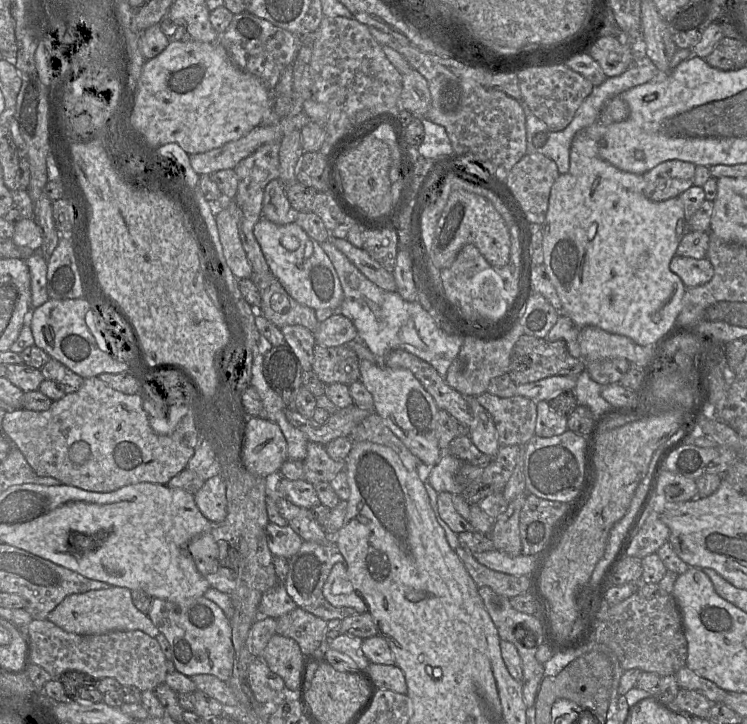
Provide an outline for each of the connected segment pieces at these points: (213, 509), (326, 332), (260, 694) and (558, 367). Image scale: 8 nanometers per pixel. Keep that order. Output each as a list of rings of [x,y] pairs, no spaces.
[[[215,475],[206,480],[197,493],[195,503],[211,523],[223,522],[227,514],[226,484],[221,475]]]
[[[340,313],[319,323],[313,335],[315,343],[323,347],[344,345],[358,337],[352,321]]]
[[[261,656],[254,657],[249,664],[247,683],[260,703],[272,701],[285,687],[284,680],[269,669]]]
[[[524,334],[512,348],[508,375],[515,384],[521,385],[551,376],[578,376],[585,368],[586,361],[582,358],[572,357],[564,340],[551,342]]]

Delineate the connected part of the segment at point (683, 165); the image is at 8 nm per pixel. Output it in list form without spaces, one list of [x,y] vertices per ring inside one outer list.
[[[668,160],[643,174],[646,198],[661,202],[679,197],[693,186],[696,165],[681,160]]]

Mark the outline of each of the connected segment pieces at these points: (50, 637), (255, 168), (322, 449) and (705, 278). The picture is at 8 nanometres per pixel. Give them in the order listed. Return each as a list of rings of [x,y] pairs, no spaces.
[[[48,619],[32,620],[28,626],[30,663],[45,669],[53,678],[67,671],[86,673],[89,678],[111,677],[122,686],[135,686],[141,692],[164,683],[166,658],[155,638],[140,630],[112,631],[100,635],[79,635],[58,627]]]
[[[280,142],[264,144],[234,168],[238,178],[235,202],[240,209],[239,235],[255,275],[265,275],[270,272],[261,247],[254,236],[253,229],[262,218],[262,203],[266,185],[270,181],[279,178],[279,149]]]
[[[308,442],[307,455],[303,460],[304,480],[315,484],[318,482],[330,482],[334,477],[345,470],[345,461],[332,459],[325,445],[316,442]]]
[[[675,255],[669,268],[681,278],[687,288],[703,285],[709,282],[714,275],[713,265],[707,257],[695,259]]]

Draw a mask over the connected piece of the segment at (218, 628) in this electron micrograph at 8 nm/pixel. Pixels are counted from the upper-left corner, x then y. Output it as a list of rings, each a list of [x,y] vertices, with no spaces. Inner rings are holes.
[[[204,596],[177,603],[152,598],[147,615],[166,637],[176,671],[188,677],[209,674],[225,682],[229,680],[234,664],[232,631],[229,619],[217,604]]]

